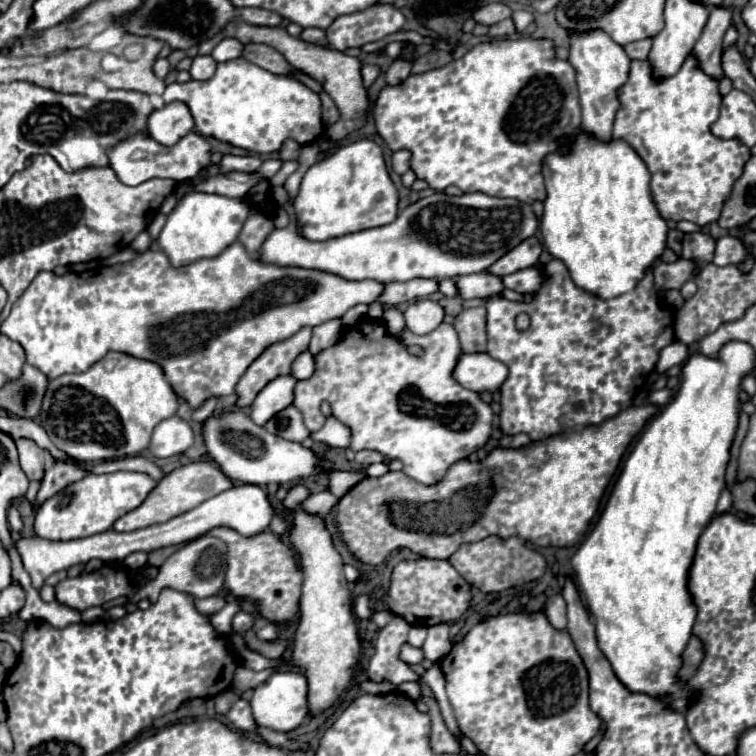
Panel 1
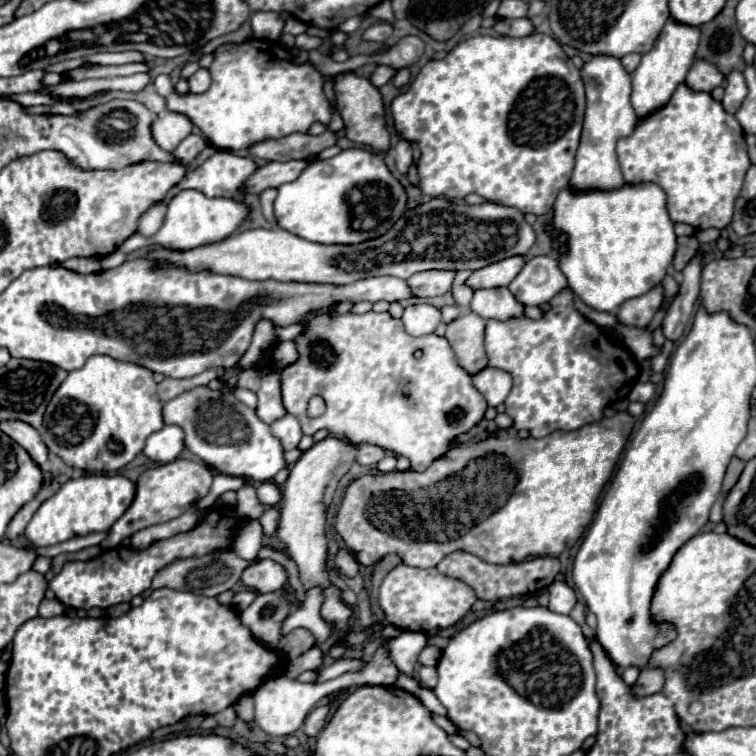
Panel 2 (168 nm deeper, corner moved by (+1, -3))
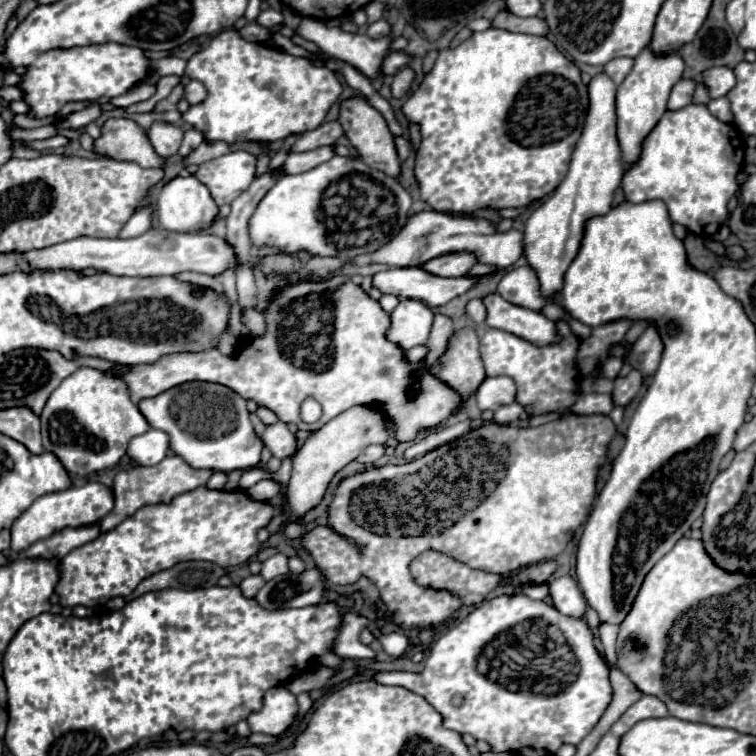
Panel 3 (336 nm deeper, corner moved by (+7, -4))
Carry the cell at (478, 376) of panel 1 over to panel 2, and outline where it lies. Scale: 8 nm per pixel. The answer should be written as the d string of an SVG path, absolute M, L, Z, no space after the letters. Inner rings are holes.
M483 368L481 372L471 376L473 386L485 396L489 406L499 406L505 402L509 390L511 390L511 376L505 370L499 368Z

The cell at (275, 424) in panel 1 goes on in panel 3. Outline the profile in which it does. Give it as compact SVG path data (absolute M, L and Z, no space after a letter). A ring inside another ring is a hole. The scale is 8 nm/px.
M277 421L275 425L265 427L263 441L269 447L269 451L273 453L273 457L279 457L279 459L293 457L299 447L297 437L287 429L287 425L283 421Z

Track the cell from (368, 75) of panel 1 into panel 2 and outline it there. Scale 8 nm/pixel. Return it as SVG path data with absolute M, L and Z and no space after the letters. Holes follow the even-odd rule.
M377 66L369 80L371 80L371 84L373 84L373 86L377 86L377 88L379 88L379 86L387 84L387 82L393 78L393 74L395 74L395 70L393 70L393 68L389 68L389 66Z

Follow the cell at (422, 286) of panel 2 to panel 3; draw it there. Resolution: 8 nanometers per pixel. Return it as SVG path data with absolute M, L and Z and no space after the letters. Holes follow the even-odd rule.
M459 251L459 253L447 253L441 257L435 257L427 261L423 269L439 277L465 277L475 263L477 263L475 253Z

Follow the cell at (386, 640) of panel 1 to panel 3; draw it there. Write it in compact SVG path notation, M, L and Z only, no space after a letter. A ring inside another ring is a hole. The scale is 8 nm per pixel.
M283 685L269 689L263 699L263 709L259 713L251 713L247 723L253 733L281 735L287 731L297 715L297 699Z

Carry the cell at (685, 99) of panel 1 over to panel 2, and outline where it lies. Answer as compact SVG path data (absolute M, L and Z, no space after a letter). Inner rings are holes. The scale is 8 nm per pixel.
M685 82L677 86L671 100L659 110L637 120L631 136L617 142L617 156L625 182L655 182L667 194L667 212L673 222L689 224L697 230L707 228L723 230L733 216L733 202L741 190L747 168L751 166L743 130L733 114L727 114L719 102L707 92L695 92Z

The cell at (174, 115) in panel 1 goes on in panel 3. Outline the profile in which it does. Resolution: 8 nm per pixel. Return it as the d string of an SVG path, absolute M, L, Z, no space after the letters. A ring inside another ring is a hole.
M155 121L147 133L155 153L163 159L175 155L179 151L181 139L183 139L183 129L177 125L169 125L163 121Z

